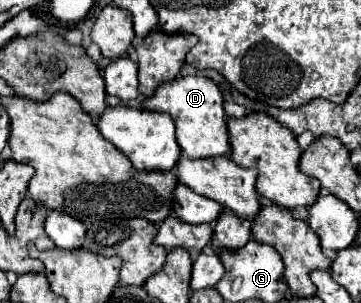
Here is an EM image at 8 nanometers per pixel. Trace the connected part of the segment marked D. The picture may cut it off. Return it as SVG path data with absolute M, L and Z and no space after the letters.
M176 77L168 83L162 83L152 97L146 97L140 103L146 111L168 113L176 123L176 141L182 149L182 155L188 159L228 155L228 129L226 113L222 109L222 93L218 85L208 77Z

